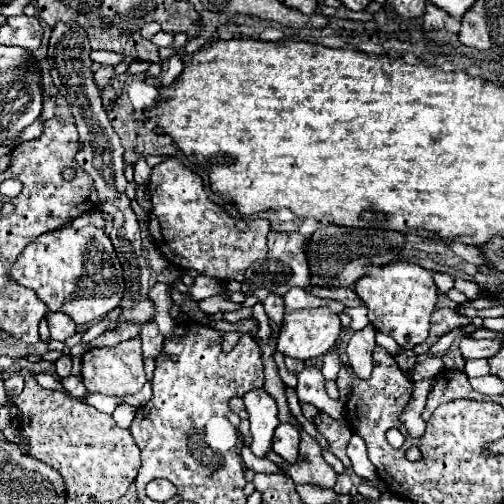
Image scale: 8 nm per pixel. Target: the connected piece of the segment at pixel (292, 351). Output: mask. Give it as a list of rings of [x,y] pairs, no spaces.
[[[327,306],[287,312],[277,338],[277,350],[299,360],[315,358],[333,348],[339,334],[339,316],[333,314]]]

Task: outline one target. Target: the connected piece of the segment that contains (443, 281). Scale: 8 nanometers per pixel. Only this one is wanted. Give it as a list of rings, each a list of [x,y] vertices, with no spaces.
[[[433,272],[433,280],[439,288],[439,294],[447,294],[453,288],[453,278],[449,274],[441,274],[441,272]]]

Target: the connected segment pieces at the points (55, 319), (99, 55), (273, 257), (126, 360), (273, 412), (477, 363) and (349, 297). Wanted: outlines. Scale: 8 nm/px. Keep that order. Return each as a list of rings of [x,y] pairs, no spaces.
[[[49,312],[47,324],[49,324],[49,332],[51,332],[53,340],[65,342],[69,336],[73,336],[77,332],[77,324],[63,312]]]
[[[93,50],[91,52],[91,60],[93,62],[99,62],[99,64],[111,64],[111,66],[117,66],[125,60],[125,56],[117,54],[117,52],[105,52],[105,50]]]
[[[269,232],[269,252],[265,260],[253,262],[245,272],[249,292],[259,300],[265,300],[269,294],[285,296],[293,286],[309,288],[311,270],[307,268],[307,240],[309,236],[303,236],[299,232]]]
[[[131,338],[111,348],[93,348],[83,354],[83,382],[89,392],[123,396],[135,394],[147,382],[143,372],[143,356],[141,356],[141,340]]]
[[[263,388],[247,392],[243,396],[243,402],[249,412],[249,422],[251,422],[251,434],[253,434],[251,450],[255,456],[265,458],[267,452],[271,452],[273,432],[279,426],[277,404]]]
[[[469,360],[469,362],[465,364],[465,374],[467,374],[469,378],[483,376],[483,374],[489,374],[487,360]]]
[[[311,288],[311,292],[319,298],[329,298],[329,300],[337,300],[345,306],[361,306],[363,302],[359,300],[359,296],[351,290],[351,288]]]

